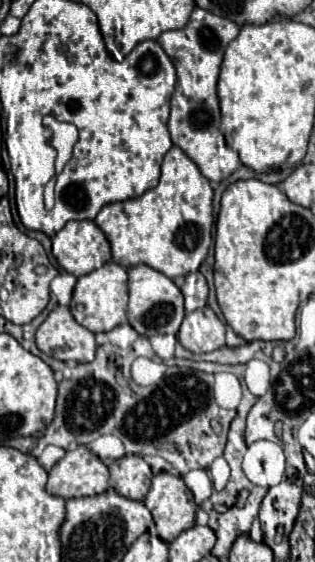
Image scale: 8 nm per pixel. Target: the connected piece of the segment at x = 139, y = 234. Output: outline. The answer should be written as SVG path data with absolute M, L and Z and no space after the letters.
M177 145L163 159L161 179L157 187L145 191L137 199L105 205L95 223L107 235L113 259L123 265L145 263L155 271L177 277L197 271L205 261L211 245L213 227L213 189L199 167Z

